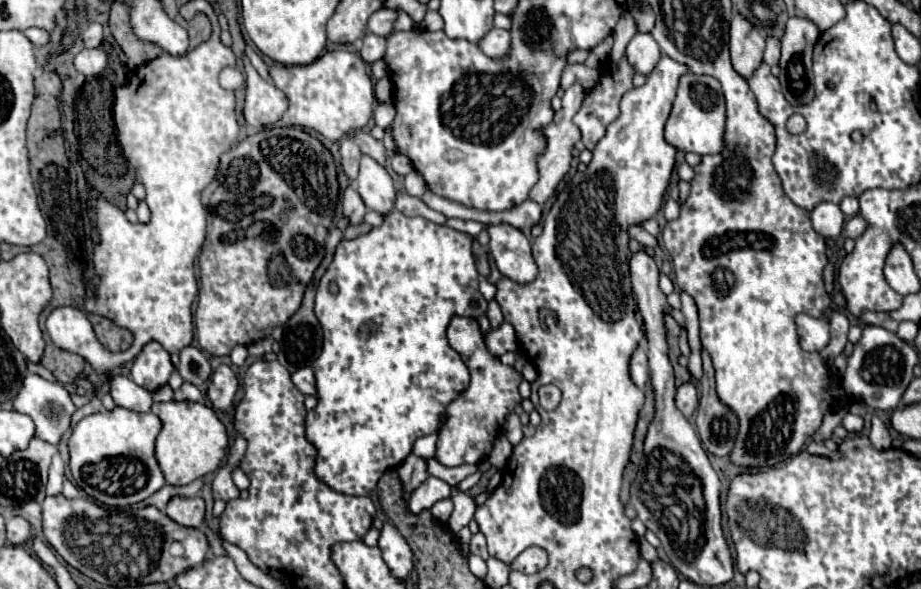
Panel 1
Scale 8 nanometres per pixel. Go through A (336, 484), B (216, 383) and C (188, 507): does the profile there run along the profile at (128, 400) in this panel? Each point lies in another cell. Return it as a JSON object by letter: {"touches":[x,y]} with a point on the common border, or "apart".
{"A":"apart","B":"apart","C":"apart"}

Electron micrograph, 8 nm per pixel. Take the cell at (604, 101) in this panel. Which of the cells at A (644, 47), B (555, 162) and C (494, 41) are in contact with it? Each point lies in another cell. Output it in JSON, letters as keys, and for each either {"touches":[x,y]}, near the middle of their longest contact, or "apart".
{"A":{"touches":[630,65]},"B":{"touches":[575,114]},"C":"apart"}

